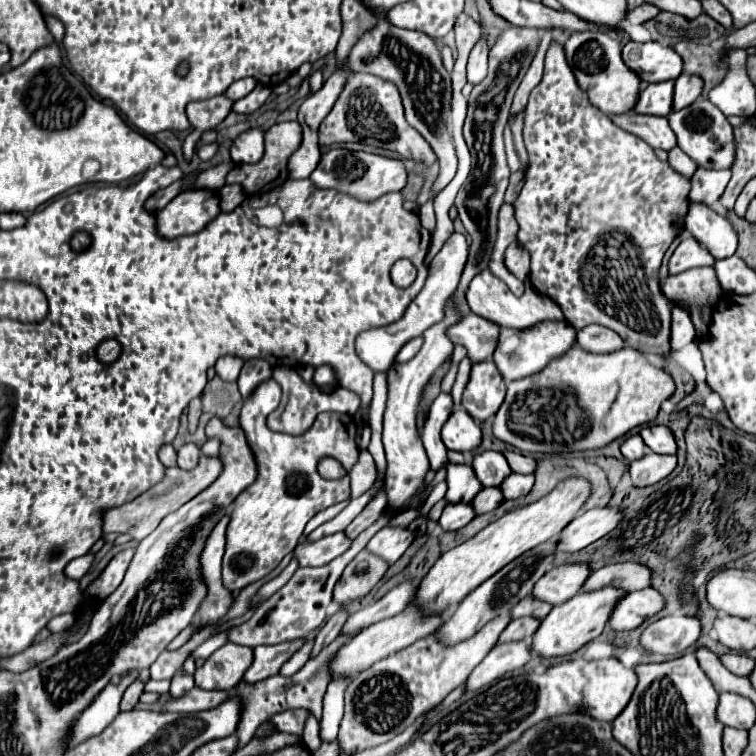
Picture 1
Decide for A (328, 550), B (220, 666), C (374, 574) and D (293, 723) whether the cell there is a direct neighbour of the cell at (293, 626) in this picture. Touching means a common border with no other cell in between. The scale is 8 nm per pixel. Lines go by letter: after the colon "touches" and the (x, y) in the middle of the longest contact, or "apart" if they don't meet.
A: touches (331, 560)
B: touches (240, 644)
C: touches (342, 573)
D: apart

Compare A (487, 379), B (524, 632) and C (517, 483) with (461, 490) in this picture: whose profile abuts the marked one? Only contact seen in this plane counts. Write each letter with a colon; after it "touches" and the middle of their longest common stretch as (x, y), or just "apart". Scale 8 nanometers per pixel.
A: apart
B: apart
C: apart

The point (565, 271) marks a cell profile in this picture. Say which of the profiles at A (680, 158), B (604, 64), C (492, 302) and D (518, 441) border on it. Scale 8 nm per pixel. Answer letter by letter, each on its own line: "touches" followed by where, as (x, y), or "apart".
A: touches (677, 172)
B: touches (578, 83)
C: touches (549, 297)
D: touches (636, 350)

